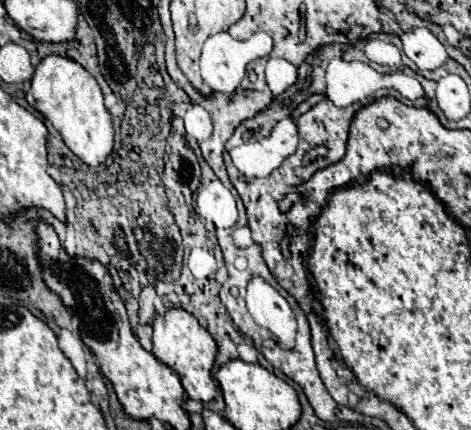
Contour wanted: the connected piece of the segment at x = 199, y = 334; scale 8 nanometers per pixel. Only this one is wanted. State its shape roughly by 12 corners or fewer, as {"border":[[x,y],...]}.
{"border":[[190,313],[152,323],[154,357],[186,395],[214,401],[218,345]]}

